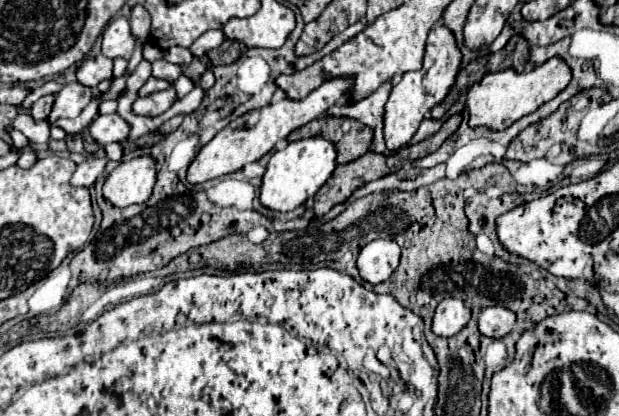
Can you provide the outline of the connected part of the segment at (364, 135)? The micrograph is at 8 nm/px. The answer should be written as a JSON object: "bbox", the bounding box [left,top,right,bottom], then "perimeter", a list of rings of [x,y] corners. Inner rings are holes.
{"bbox":[288,117,374,163],"perimeter":[[[320,117],[292,131],[288,135],[288,141],[298,141],[316,135],[336,143],[338,163],[350,163],[362,157],[364,153],[370,151],[374,139],[374,131],[352,117]]]}

